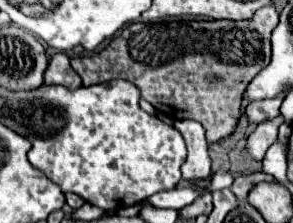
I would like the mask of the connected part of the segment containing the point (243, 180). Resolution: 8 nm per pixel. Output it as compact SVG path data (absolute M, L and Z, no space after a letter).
M257 172L257 174L241 174L235 178L233 186L231 186L231 192L235 194L237 200L247 200L247 194L251 192L251 188L259 182L273 182L275 178L269 176L269 174L263 174L263 172Z

